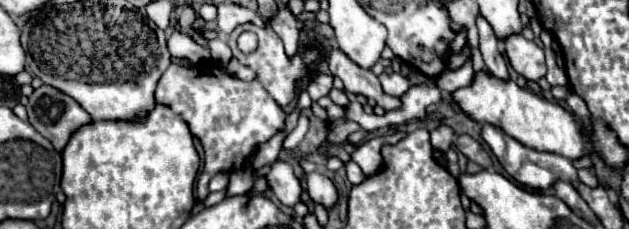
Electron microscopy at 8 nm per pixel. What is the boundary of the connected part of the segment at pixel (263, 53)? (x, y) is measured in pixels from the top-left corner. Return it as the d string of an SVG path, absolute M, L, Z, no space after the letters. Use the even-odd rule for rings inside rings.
M243 24L243 26L237 26L231 34L229 34L229 48L233 50L233 58L237 58L241 64L253 68L257 72L257 80L261 80L261 84L265 84L265 90L281 104L281 106L287 106L293 98L295 98L295 92L297 92L297 80L301 80L303 76L307 76L309 72L309 64L317 60L319 52L317 50L307 50L305 54L297 54L293 60L289 60L285 56L285 50L283 50L283 40L273 32L271 26L265 26L265 28L257 28L253 24ZM245 30L251 30L259 36L259 48L253 52L253 54L243 54L239 48L237 48L237 38L241 32Z

